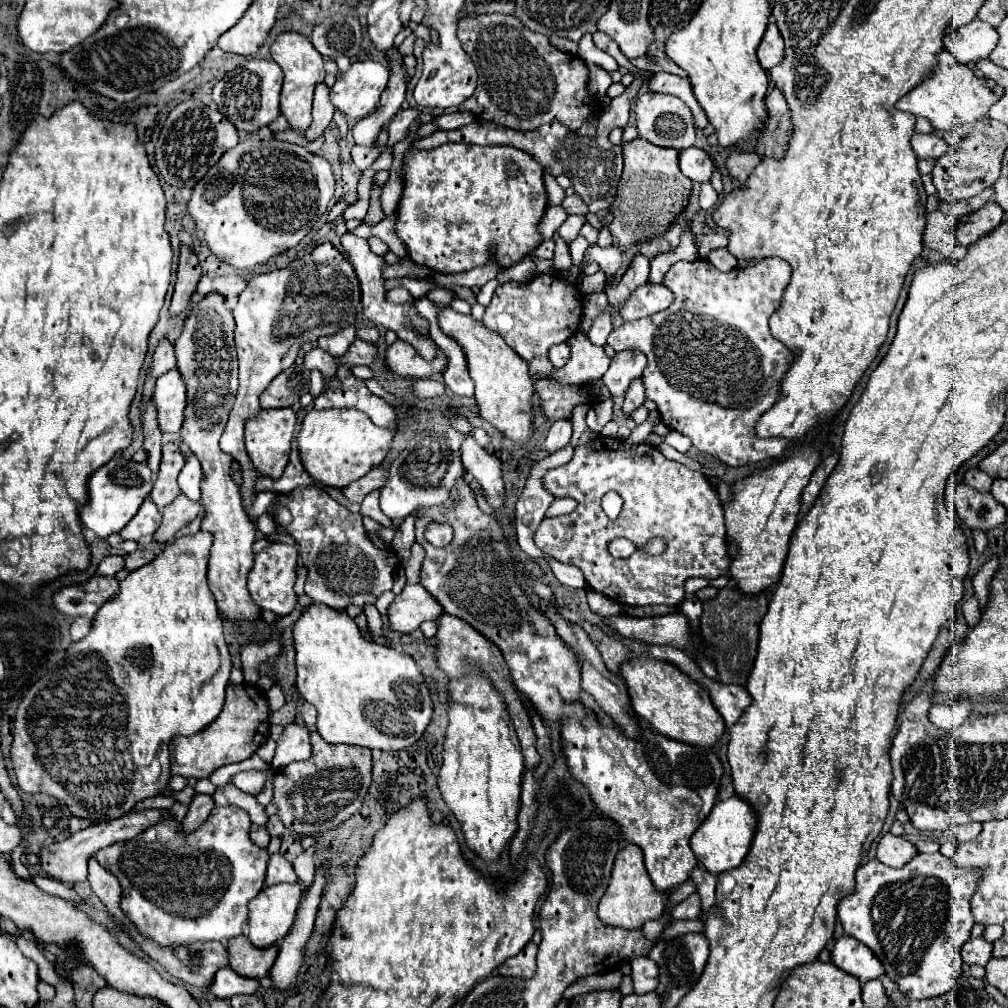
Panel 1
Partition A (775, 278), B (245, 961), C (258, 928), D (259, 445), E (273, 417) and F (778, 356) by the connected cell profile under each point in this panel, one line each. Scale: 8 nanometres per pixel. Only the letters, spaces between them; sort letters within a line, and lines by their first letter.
A F
B
C
D E

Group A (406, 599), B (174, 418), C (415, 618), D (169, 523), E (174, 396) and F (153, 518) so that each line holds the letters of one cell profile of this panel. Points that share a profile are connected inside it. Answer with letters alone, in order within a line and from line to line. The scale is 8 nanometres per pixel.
A C
B E
D
F

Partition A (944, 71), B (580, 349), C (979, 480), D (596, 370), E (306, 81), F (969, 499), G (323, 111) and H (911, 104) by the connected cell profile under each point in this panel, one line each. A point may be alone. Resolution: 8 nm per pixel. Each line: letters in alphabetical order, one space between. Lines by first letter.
A H
B D
C
E
F
G

